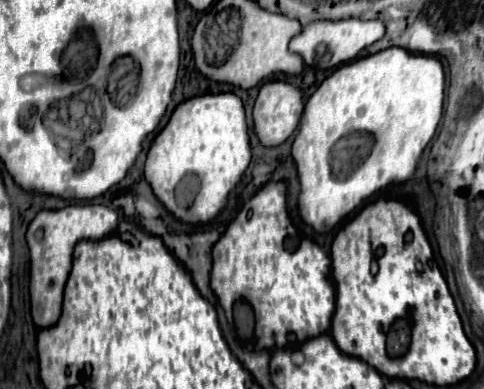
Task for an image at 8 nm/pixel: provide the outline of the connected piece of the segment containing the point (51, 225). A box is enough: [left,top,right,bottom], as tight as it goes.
[26,205,118,327]

